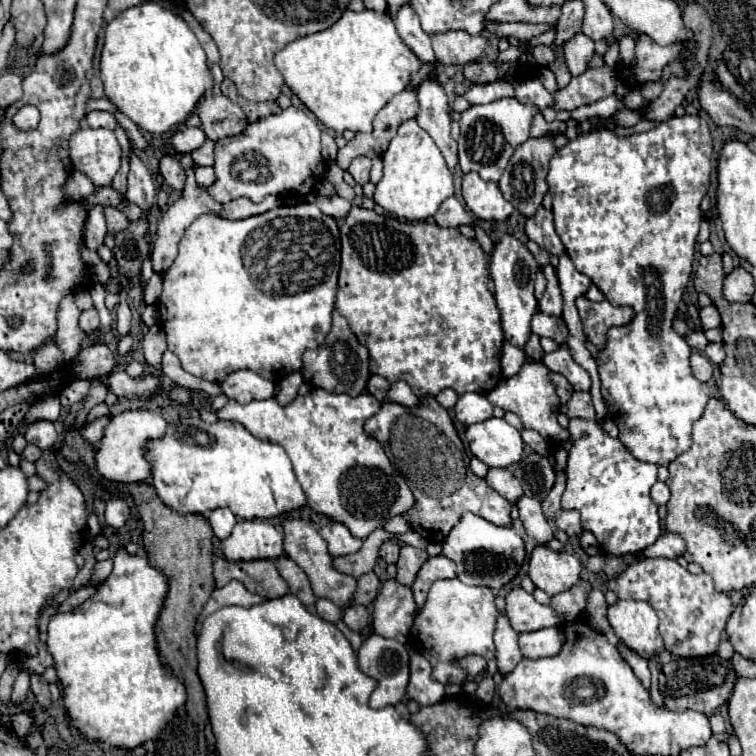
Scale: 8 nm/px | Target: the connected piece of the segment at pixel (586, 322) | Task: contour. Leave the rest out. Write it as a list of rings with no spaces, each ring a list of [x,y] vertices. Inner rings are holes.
[[[578,298],[576,308],[580,314],[580,322],[582,322],[586,340],[590,344],[594,344],[598,350],[604,348],[606,332],[610,326],[628,324],[634,316],[634,310],[630,306],[612,306],[608,300],[590,302],[590,300]]]

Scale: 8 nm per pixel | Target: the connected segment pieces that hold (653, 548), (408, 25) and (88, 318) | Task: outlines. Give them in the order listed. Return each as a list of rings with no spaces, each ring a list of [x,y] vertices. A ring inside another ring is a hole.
[[[668,532],[668,534],[658,536],[654,544],[646,546],[642,554],[646,558],[658,558],[658,556],[662,556],[662,558],[678,558],[678,556],[684,554],[684,550],[686,550],[684,540],[678,534]]]
[[[404,4],[394,18],[396,30],[402,36],[402,40],[406,42],[406,46],[422,60],[422,62],[434,62],[434,52],[432,52],[432,44],[430,44],[430,36],[422,30],[418,14],[414,12],[414,8],[410,4]]]
[[[92,308],[92,310],[84,310],[84,312],[80,314],[80,328],[82,328],[84,334],[94,332],[98,326],[100,326],[100,320],[98,320],[98,312],[96,312],[96,308]]]

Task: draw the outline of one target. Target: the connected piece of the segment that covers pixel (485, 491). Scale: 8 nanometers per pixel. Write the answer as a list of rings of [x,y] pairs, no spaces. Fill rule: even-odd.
[[[432,396],[422,398],[422,406],[418,408],[406,408],[400,406],[396,402],[384,402],[382,410],[378,414],[374,414],[368,422],[366,422],[366,432],[370,432],[370,436],[374,436],[376,440],[380,440],[380,444],[384,446],[388,458],[392,460],[392,464],[402,472],[402,476],[406,478],[410,490],[414,492],[416,504],[410,508],[410,512],[404,514],[404,520],[410,524],[410,528],[414,532],[418,532],[428,544],[438,544],[444,542],[448,532],[462,520],[462,516],[466,512],[474,512],[478,516],[482,516],[484,520],[496,524],[496,526],[512,526],[512,518],[510,518],[510,508],[512,504],[504,498],[498,496],[498,492],[494,492],[484,478],[478,478],[466,464],[464,464],[464,446],[462,440],[446,412],[446,408],[442,408]]]

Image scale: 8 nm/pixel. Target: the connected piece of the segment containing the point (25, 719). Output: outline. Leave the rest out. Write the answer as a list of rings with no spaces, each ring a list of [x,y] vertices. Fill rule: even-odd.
[[[16,714],[16,716],[12,716],[14,732],[16,732],[18,736],[22,736],[22,738],[28,734],[30,724],[32,724],[32,718],[30,718],[30,716],[26,716],[26,714]]]

